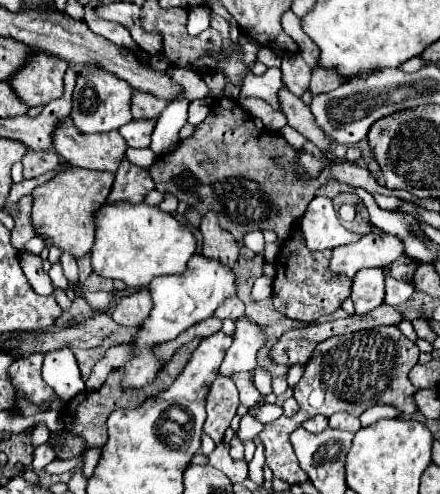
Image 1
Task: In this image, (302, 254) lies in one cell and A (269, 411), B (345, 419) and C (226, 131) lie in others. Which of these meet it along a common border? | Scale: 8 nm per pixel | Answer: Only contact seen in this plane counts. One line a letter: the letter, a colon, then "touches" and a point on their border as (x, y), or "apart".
A: apart
B: apart
C: touches (290, 230)

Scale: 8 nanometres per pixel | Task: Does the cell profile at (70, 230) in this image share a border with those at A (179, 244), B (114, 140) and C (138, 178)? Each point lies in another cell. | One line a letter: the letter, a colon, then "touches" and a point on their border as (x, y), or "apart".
A: touches (94, 224)
B: touches (92, 169)
C: touches (111, 187)

